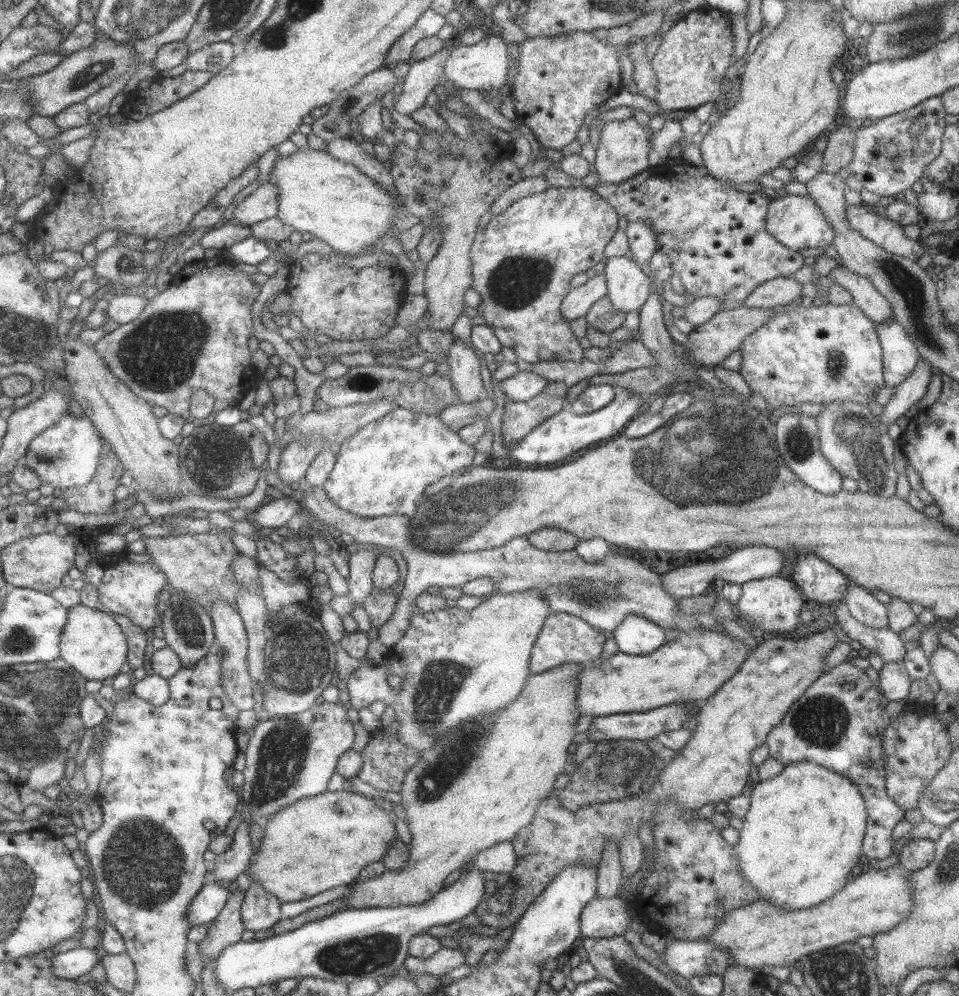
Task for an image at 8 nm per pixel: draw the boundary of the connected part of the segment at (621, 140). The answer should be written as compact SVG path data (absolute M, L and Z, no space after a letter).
M633 117L625 120L604 123L599 132L599 141L594 158L595 171L600 182L620 183L634 174L645 170L648 164L651 133L647 127L641 126Z

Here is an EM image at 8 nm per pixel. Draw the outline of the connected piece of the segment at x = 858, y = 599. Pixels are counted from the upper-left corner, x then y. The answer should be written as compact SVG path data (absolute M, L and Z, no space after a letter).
M848 582L843 602L857 622L874 629L888 628L886 604L879 602L864 588Z

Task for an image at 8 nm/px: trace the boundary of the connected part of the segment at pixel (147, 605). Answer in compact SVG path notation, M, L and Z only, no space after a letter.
M131 560L121 561L115 566L105 566L102 579L96 589L98 590L99 610L107 613L122 614L126 616L135 626L146 630L153 628L155 622L160 620L155 605L157 595L166 592L166 576L158 566L153 563L137 563Z

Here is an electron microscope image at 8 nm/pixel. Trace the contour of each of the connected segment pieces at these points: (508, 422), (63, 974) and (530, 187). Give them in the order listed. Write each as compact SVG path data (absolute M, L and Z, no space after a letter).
M551 381L545 383L544 389L537 393L533 399L526 402L506 402L501 415L500 433L504 448L508 451L512 442L517 442L522 436L525 436L532 428L549 419L553 414L557 414L566 408L566 387L561 381Z
M71 948L65 952L56 953L52 958L52 971L57 978L76 979L87 974L101 959L98 948Z
M542 174L536 177L521 178L515 184L505 189L491 204L488 212L492 215L501 214L512 202L541 191L547 190L550 185Z

